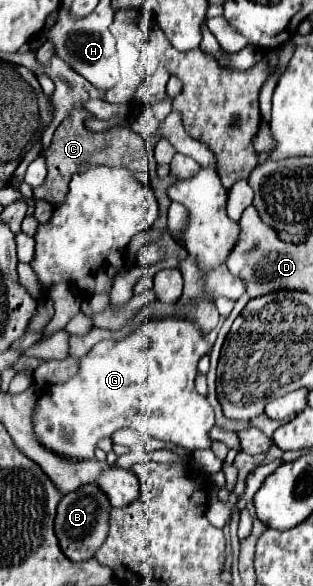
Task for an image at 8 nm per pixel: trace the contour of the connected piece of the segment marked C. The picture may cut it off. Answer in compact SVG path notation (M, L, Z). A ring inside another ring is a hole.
M73 107L71 113L61 121L61 125L55 129L51 147L43 153L47 159L47 177L41 187L33 189L33 197L47 201L57 209L65 201L67 195L67 185L75 173L83 173L85 169L91 169L93 165L113 165L113 167L123 167L133 173L143 173L135 175L141 185L149 185L149 171L147 171L147 151L143 139L133 133L129 127L115 127L109 133L91 133L83 127L85 117L91 117L83 107Z

